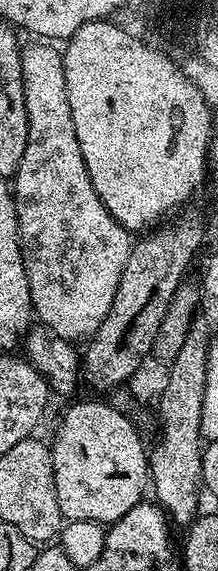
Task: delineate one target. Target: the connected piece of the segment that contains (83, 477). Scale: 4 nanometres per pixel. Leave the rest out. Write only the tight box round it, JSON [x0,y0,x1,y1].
[51,403,150,525]

